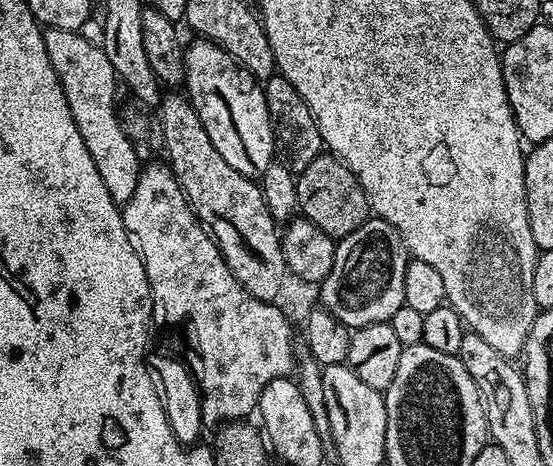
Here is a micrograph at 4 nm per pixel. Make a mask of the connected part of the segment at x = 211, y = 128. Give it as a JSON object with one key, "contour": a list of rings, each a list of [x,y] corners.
{"contour":[[[192,40],[188,42],[184,51],[184,80],[183,85],[188,86],[186,97],[197,110],[205,125],[206,133],[219,155],[226,160],[230,167],[240,172],[242,176],[253,180],[260,180],[266,168],[274,161],[274,139],[272,137],[272,121],[266,108],[266,96],[263,85],[249,70],[242,69],[239,62],[227,54],[220,46],[207,40]]]}

